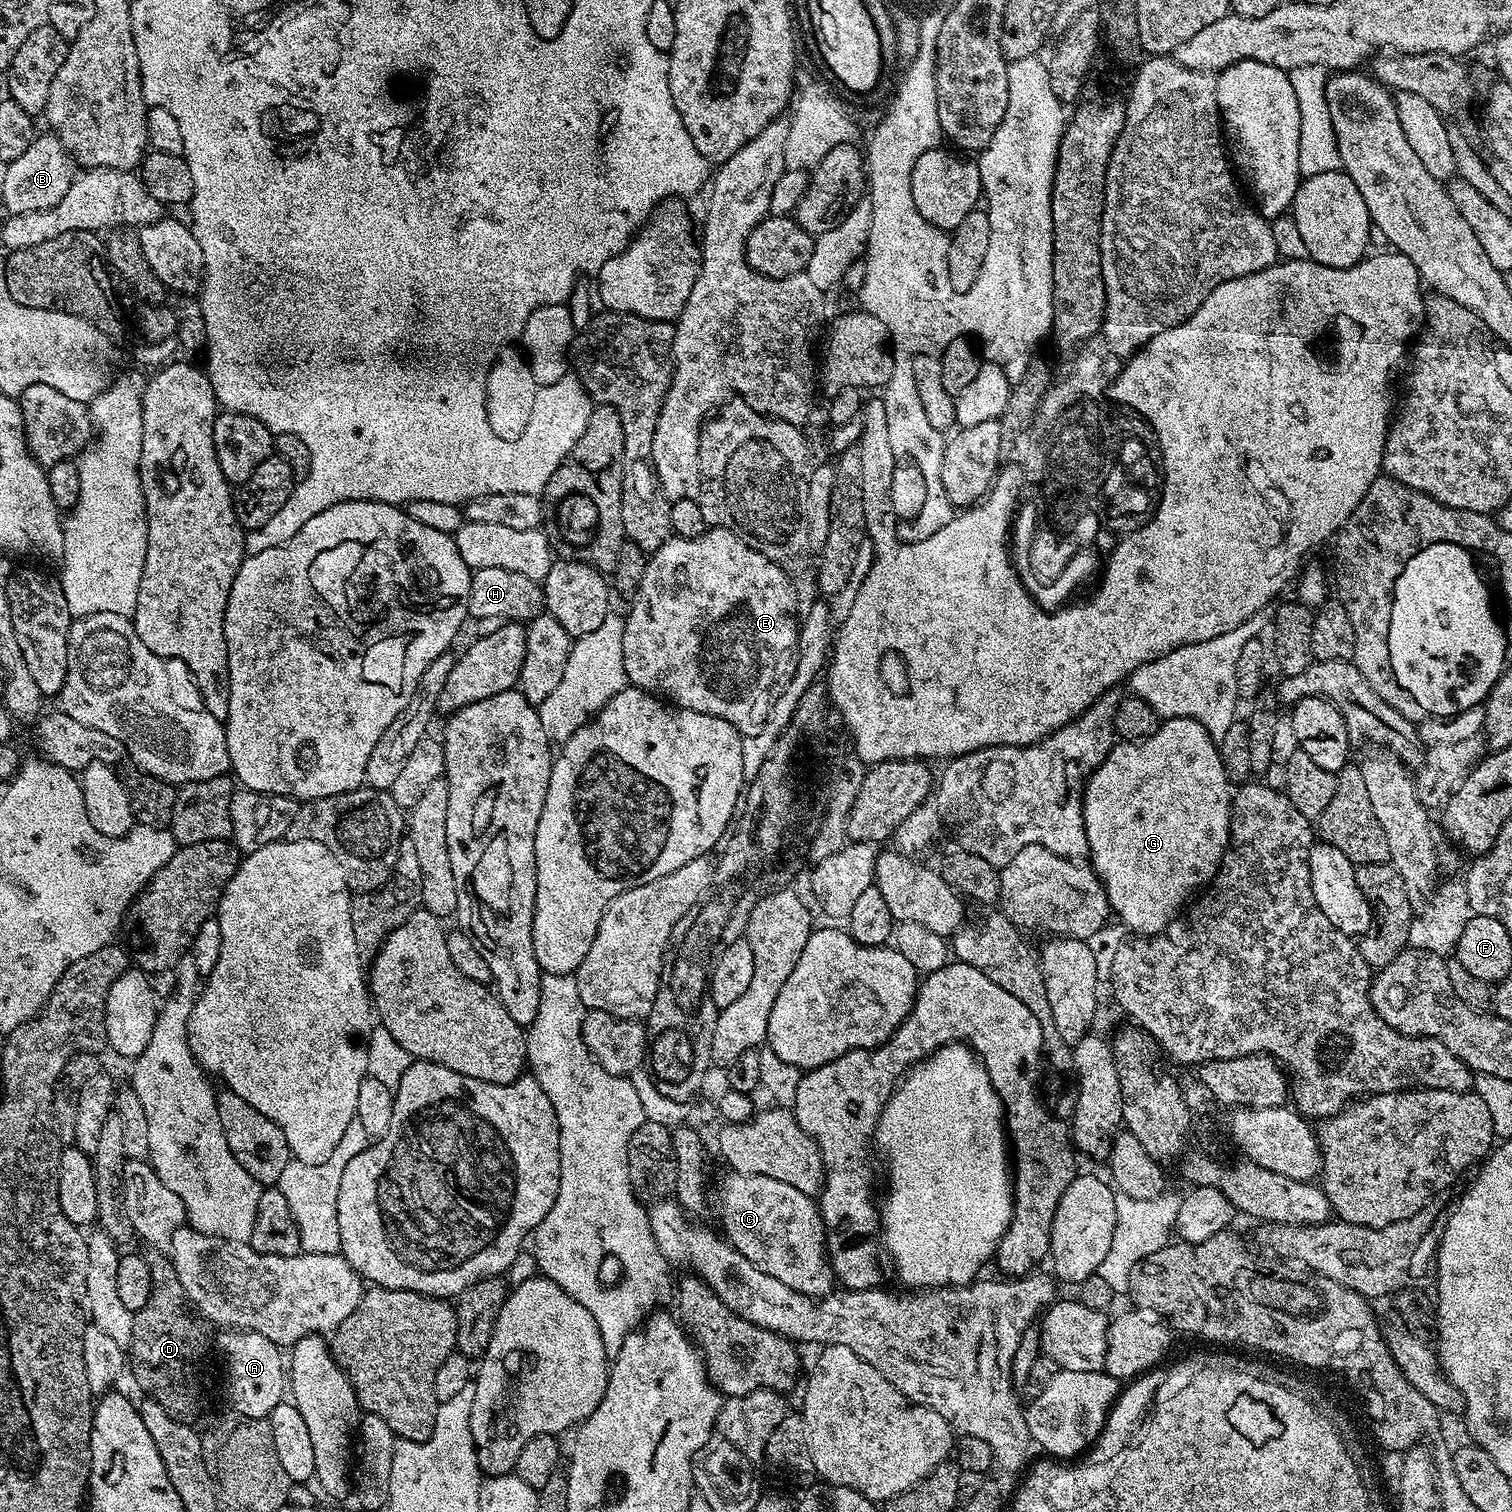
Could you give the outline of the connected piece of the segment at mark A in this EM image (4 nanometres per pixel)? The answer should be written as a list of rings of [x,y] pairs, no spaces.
[[[225,1329],[218,1334],[214,1344],[222,1356],[224,1392],[232,1410],[240,1416],[267,1419],[286,1394],[286,1368],[282,1366],[280,1346],[252,1331]]]

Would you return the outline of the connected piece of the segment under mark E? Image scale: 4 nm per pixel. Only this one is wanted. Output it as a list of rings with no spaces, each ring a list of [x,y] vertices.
[[[709,527],[698,538],[682,538],[676,536],[667,540],[657,552],[648,556],[648,565],[642,574],[642,582],[637,586],[634,595],[631,597],[632,609],[628,617],[623,617],[622,631],[620,634],[620,660],[626,662],[626,674],[628,684],[633,688],[641,688],[644,692],[659,694],[667,698],[677,708],[689,708],[702,714],[710,714],[714,718],[722,718],[730,722],[740,731],[741,737],[753,736],[762,730],[770,714],[778,694],[792,680],[796,669],[796,647],[800,645],[800,624],[801,617],[796,610],[796,591],[792,589],[790,578],[777,564],[770,562],[766,554],[758,554],[742,538],[738,538],[730,530],[725,528]]]

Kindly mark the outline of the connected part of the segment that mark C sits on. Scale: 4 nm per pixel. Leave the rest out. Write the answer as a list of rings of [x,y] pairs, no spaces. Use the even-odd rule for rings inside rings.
[[[729,1171],[727,1175],[720,1184],[720,1224],[724,1227],[723,1239],[733,1244],[742,1258],[754,1262],[758,1270],[770,1274],[770,1278],[778,1278],[778,1282],[786,1282],[790,1290],[798,1290],[798,1294],[813,1298],[829,1296],[834,1290],[834,1277],[832,1268],[828,1265],[826,1229],[817,1201],[802,1194],[802,1190],[794,1190],[790,1182],[778,1182],[778,1178],[743,1176],[740,1172],[733,1171]]]

